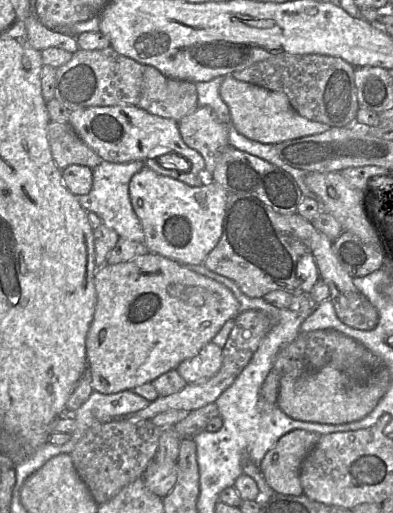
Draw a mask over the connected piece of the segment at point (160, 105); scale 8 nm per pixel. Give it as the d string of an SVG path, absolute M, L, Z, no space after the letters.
M145 65L138 106L178 122L199 106L196 85L189 80L167 77L153 66Z

